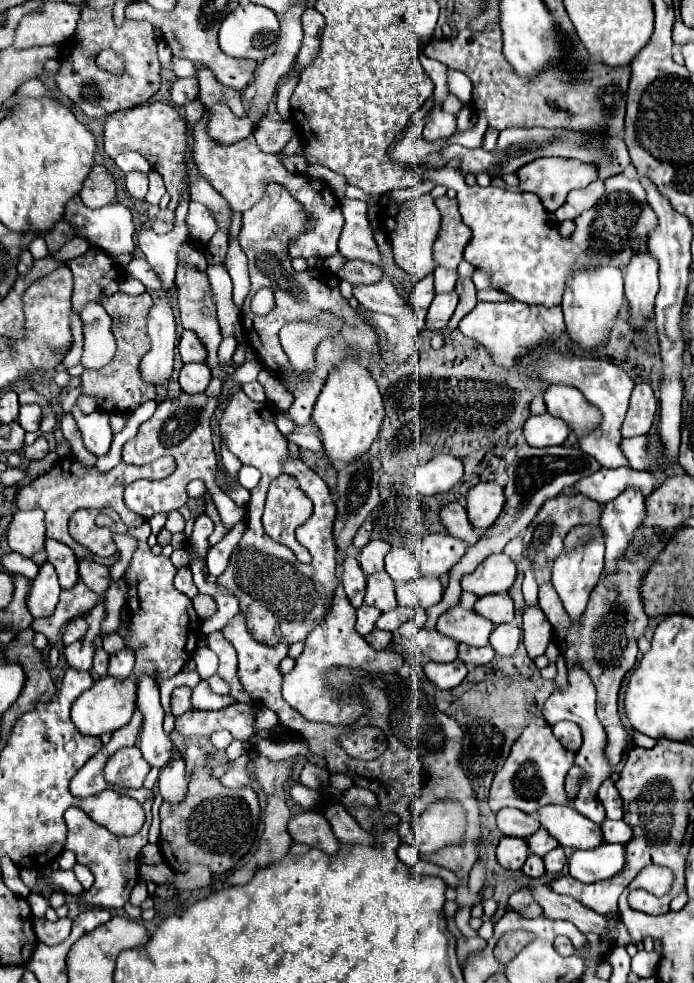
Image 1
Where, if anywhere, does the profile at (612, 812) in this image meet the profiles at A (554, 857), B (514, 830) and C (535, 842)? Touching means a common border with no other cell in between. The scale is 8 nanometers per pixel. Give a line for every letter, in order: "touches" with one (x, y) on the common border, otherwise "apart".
A: apart
B: apart
C: apart

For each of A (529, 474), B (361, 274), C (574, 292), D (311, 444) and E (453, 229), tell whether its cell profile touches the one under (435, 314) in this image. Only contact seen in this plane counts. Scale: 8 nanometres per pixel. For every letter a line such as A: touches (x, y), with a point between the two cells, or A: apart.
A: apart
B: apart
C: apart
D: apart
E: apart

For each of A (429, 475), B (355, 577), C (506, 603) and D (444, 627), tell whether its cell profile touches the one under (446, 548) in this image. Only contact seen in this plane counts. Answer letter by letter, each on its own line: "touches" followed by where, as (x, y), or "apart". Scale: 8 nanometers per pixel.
A: apart
B: apart
C: apart
D: apart

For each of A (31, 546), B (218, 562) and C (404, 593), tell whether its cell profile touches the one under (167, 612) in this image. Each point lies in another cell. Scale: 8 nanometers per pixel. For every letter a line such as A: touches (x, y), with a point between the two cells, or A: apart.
A: apart
B: apart
C: apart

